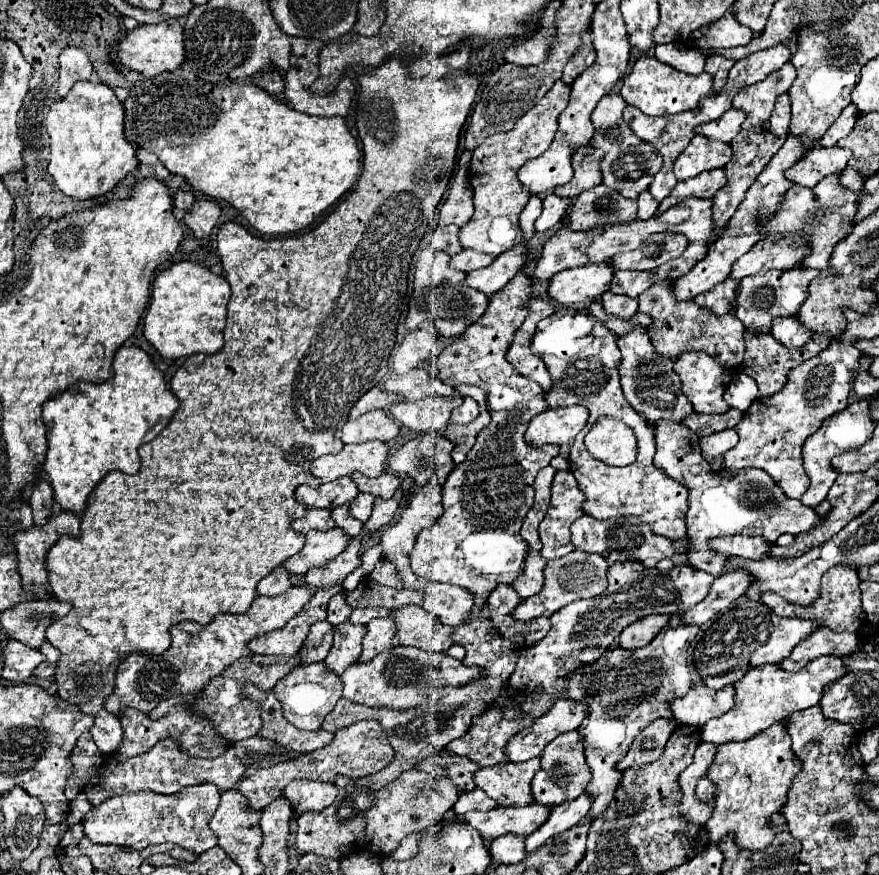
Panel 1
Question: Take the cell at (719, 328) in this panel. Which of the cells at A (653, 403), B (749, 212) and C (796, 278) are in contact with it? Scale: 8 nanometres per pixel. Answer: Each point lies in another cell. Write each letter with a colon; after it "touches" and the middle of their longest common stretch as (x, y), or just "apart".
A: touches (654, 348)
B: touches (676, 298)
C: touches (740, 321)

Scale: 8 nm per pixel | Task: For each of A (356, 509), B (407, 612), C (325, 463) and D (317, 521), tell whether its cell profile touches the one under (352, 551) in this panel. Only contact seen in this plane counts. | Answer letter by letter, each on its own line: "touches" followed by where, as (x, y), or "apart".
A: apart
B: apart
C: apart
D: apart

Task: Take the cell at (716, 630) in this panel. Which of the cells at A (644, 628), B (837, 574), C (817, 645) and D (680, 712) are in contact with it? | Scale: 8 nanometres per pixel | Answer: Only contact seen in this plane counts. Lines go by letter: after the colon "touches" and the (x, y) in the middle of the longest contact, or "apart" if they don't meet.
A: apart
B: touches (788, 616)
C: touches (799, 643)
D: touches (719, 688)

